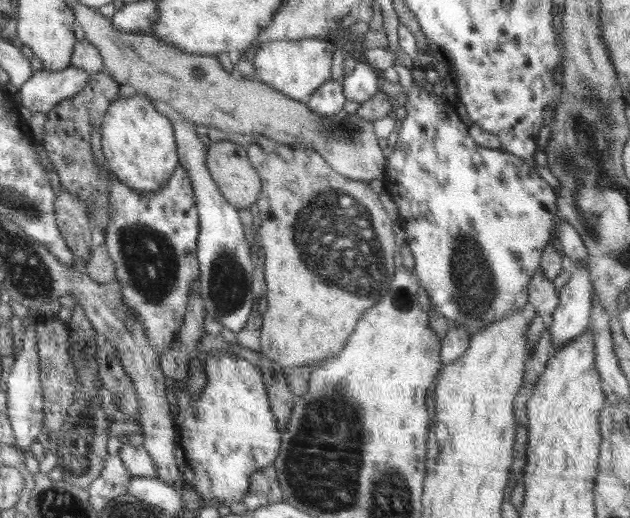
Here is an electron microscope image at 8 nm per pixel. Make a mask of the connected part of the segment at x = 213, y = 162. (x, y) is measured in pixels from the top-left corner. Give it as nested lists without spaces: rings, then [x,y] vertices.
[[[225,138],[207,148],[209,172],[224,199],[236,209],[250,208],[261,195],[260,178],[244,146]]]

